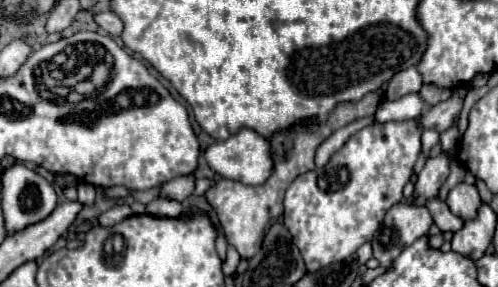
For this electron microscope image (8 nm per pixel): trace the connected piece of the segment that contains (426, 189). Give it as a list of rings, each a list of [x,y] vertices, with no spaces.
[[[453,152],[449,158],[445,154],[439,154],[437,158],[427,160],[425,168],[417,174],[415,200],[413,200],[415,206],[423,206],[427,200],[439,198],[439,190],[449,176],[449,162],[451,160],[453,160]]]

